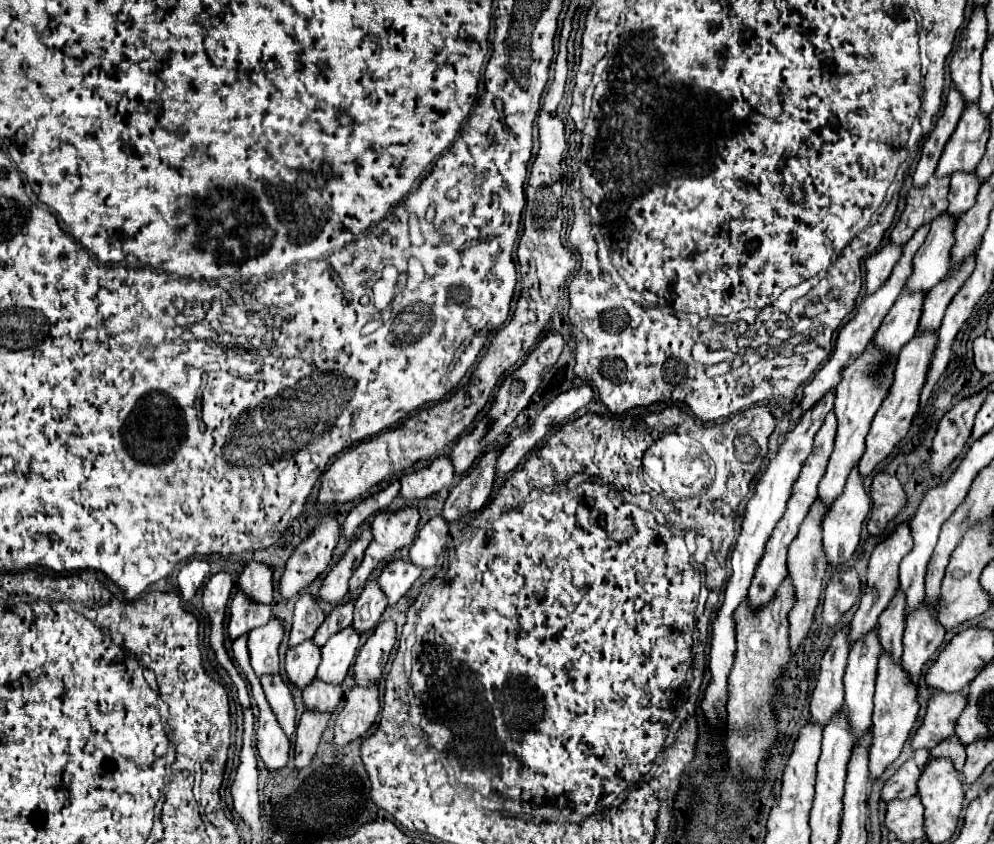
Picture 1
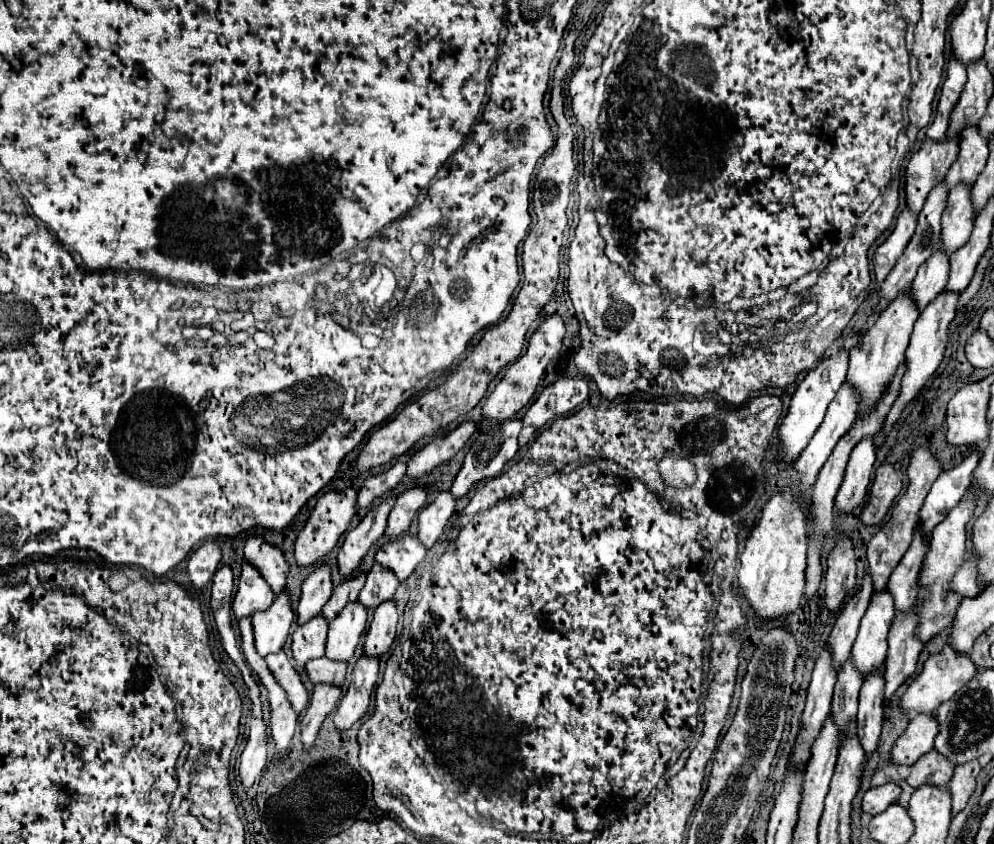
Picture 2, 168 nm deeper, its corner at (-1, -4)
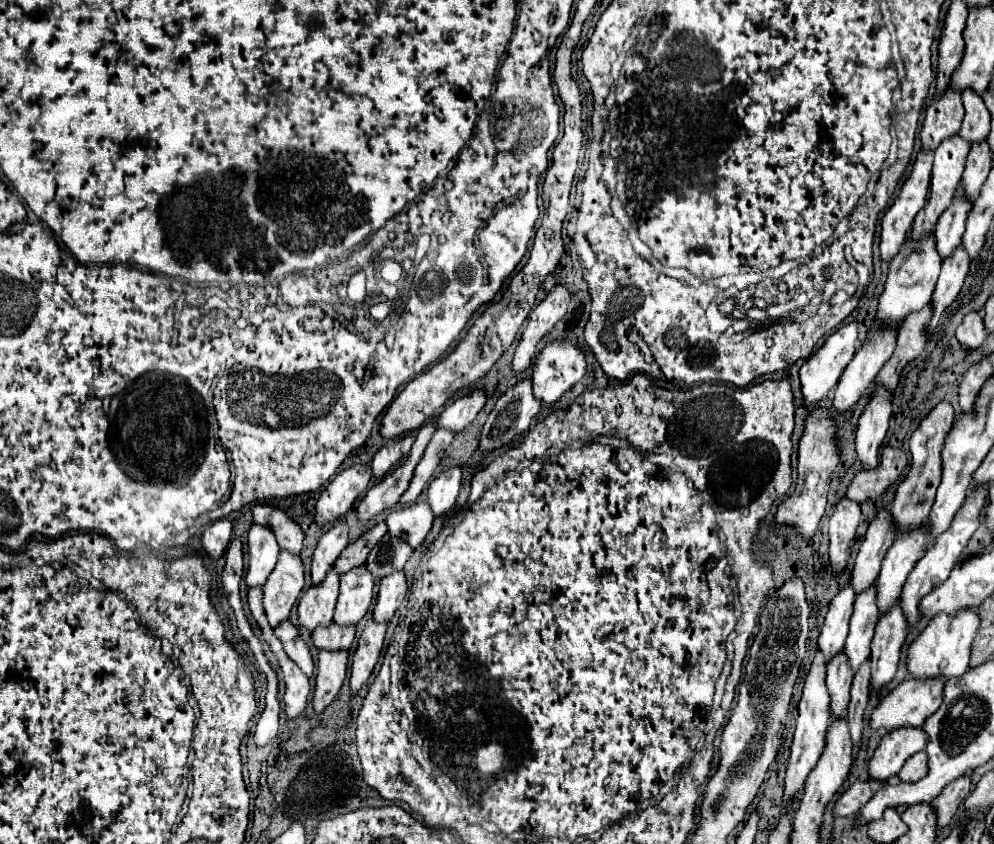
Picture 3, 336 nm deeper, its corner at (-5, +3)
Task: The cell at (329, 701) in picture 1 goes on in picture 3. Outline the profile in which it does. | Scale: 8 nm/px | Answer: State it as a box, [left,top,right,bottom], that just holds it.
[311,624,355,652]

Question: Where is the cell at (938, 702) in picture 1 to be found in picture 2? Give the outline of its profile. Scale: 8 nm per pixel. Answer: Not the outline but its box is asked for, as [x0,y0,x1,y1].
[891,715,937,765]

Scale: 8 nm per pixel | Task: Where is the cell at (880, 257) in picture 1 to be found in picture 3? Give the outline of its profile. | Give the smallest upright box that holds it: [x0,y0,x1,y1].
[881,152,933,262]

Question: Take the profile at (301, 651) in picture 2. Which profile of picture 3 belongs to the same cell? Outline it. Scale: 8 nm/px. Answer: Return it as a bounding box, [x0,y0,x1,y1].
[297,572,339,632]

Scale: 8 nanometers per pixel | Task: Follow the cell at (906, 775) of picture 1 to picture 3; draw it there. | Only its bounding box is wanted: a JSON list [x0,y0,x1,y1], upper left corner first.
[835,780,873,816]

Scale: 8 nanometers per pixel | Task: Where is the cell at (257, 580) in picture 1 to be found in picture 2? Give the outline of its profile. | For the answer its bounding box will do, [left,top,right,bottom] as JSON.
[245,535,289,593]

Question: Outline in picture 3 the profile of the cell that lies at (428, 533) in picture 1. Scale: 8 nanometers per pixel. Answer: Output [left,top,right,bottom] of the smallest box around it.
[427,468,461,518]

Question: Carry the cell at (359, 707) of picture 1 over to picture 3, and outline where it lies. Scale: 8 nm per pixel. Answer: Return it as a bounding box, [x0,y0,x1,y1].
[349,620,387,694]

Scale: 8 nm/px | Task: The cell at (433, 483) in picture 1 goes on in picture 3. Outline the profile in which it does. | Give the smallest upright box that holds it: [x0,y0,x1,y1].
[437,390,485,432]

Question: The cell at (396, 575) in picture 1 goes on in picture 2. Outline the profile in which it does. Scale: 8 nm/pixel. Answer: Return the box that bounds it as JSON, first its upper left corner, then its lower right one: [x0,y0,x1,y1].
[375,535,425,581]

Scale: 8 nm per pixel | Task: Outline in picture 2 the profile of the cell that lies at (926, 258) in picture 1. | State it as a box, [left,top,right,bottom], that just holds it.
[943,183,973,253]

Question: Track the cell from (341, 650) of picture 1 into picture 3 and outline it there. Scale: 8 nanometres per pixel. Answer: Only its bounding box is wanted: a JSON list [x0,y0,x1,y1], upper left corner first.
[333,568,373,626]

